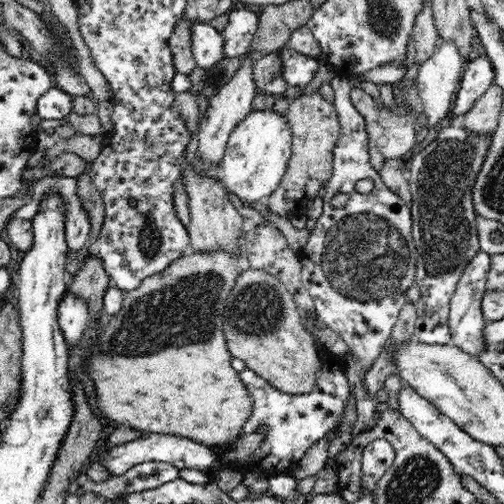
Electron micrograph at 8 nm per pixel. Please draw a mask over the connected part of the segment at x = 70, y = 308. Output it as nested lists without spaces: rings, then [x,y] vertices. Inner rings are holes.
[[[70,292],[60,302],[57,318],[68,346],[76,346],[90,321],[90,311],[87,303],[80,299],[80,296],[75,296],[74,293]]]

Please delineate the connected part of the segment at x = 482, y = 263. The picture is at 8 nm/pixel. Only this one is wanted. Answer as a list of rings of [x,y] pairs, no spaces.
[[[478,252],[466,265],[460,275],[456,291],[449,303],[449,328],[451,344],[460,347],[469,356],[479,358],[480,354],[487,351],[484,340],[486,319],[482,312],[482,300],[487,292],[487,274],[490,268],[491,255],[487,252]]]

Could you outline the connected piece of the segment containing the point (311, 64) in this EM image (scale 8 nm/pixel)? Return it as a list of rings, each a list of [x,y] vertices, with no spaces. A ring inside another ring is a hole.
[[[289,46],[280,49],[280,59],[282,59],[282,75],[289,87],[310,84],[318,72],[318,58],[306,56]]]

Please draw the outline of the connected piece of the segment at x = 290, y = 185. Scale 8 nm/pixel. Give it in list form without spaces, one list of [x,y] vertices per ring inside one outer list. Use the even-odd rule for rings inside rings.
[[[319,91],[294,98],[284,115],[292,131],[291,157],[278,188],[271,192],[268,207],[270,211],[289,218],[292,209],[314,199],[322,184],[330,180],[334,160],[332,152],[340,138],[341,124],[334,103],[326,100]]]

